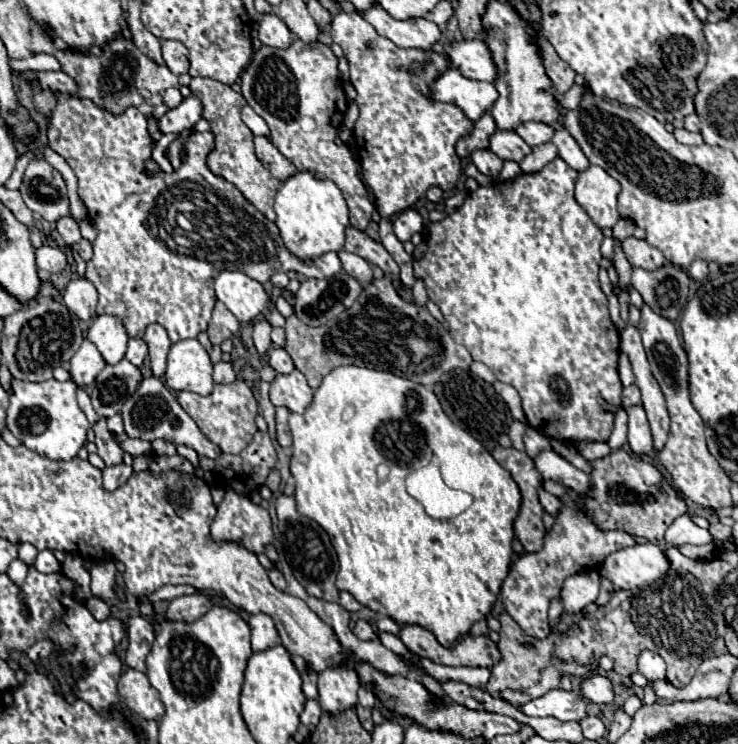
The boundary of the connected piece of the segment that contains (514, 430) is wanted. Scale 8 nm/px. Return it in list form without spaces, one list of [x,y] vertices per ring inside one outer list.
[[[513,422],[511,428],[509,428],[509,438],[513,440],[513,446],[515,446],[517,450],[525,450],[523,432],[525,432],[525,424],[521,424],[521,422]]]

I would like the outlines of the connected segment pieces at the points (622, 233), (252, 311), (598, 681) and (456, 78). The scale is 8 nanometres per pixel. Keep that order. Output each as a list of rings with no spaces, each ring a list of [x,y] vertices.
[[[621,218],[621,220],[613,226],[613,236],[619,238],[619,240],[623,240],[623,238],[631,236],[633,230],[635,230],[635,222],[633,222],[631,218]]]
[[[221,272],[215,278],[215,294],[239,322],[253,322],[267,306],[267,294],[263,286],[245,276],[243,272]]]
[[[593,674],[593,676],[585,678],[583,686],[581,686],[581,692],[587,700],[591,700],[595,704],[611,704],[613,696],[615,696],[611,682],[605,676],[599,676],[599,674]]]
[[[447,68],[435,82],[431,82],[429,92],[435,102],[459,106],[469,120],[479,120],[499,96],[491,82],[467,80],[455,68]]]

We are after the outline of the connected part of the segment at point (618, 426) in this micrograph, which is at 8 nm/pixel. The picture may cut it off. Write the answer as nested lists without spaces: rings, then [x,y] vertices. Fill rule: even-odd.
[[[621,408],[617,414],[615,414],[615,422],[613,422],[613,430],[611,430],[611,436],[607,440],[607,444],[617,450],[617,448],[623,448],[627,442],[627,414],[625,410]]]

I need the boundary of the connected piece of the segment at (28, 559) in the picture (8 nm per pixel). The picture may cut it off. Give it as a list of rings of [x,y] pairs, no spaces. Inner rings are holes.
[[[19,544],[19,560],[25,562],[27,566],[31,566],[35,562],[35,556],[37,556],[37,548],[31,546],[31,544]]]

